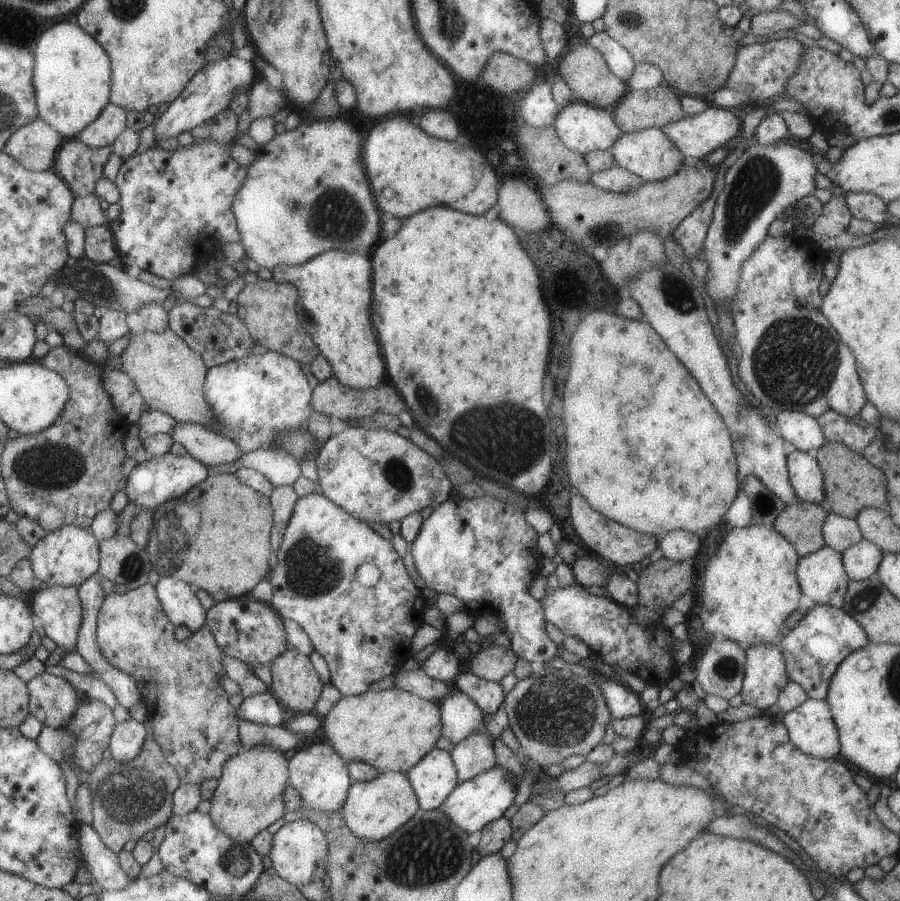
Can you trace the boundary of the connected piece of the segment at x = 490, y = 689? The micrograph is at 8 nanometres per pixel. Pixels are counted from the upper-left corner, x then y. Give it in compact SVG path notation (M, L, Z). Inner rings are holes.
M461 671L454 686L466 694L484 714L494 715L505 700L500 683L478 678L472 672Z

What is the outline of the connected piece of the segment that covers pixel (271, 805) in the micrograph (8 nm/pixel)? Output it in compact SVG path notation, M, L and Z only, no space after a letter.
M264 744L232 756L224 764L226 767L211 801L210 818L232 840L251 842L256 834L268 829L287 812L283 793L289 785L288 761L284 752Z

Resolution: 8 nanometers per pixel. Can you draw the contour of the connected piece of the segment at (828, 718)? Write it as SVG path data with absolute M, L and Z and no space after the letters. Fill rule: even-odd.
M807 699L794 710L786 713L781 721L788 730L790 741L800 748L803 754L815 758L836 758L840 753L838 728L827 700Z

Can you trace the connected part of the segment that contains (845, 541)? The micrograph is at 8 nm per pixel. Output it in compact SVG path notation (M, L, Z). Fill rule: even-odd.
M831 510L826 516L822 535L825 547L832 548L840 554L850 546L854 546L854 544L863 540L863 535L856 519L844 518L844 516L834 514Z

